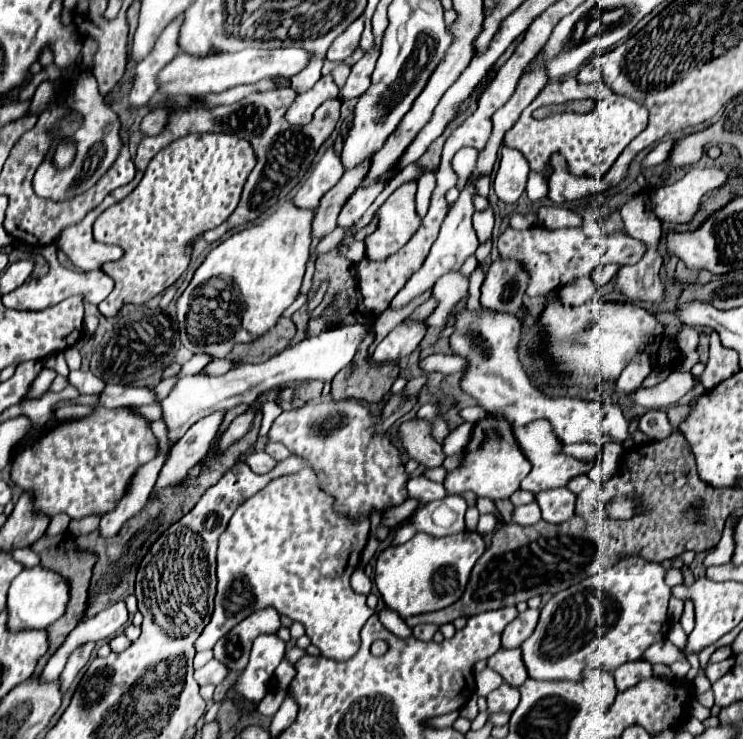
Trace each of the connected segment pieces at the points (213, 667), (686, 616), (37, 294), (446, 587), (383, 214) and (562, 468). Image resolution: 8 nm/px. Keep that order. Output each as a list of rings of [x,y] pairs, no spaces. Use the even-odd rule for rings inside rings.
[[[213,658],[203,668],[195,670],[195,680],[199,682],[199,686],[203,686],[203,684],[215,684],[217,686],[227,678],[227,674],[229,674],[229,668],[223,662]]]
[[[685,600],[685,610],[683,610],[683,616],[681,616],[681,626],[683,630],[689,634],[689,630],[693,630],[693,602]]]
[[[50,245],[44,247],[41,255],[50,265],[49,274],[45,274],[43,278],[31,278],[29,284],[21,284],[17,290],[3,294],[3,304],[17,308],[17,310],[43,310],[49,308],[53,304],[59,304],[61,300],[69,298],[69,296],[81,295],[85,302],[94,305],[101,303],[113,290],[114,281],[106,275],[101,269],[89,272],[77,272],[77,270],[67,270],[59,264],[57,259],[57,248]]]
[[[459,532],[443,538],[415,534],[409,542],[385,548],[375,564],[375,586],[383,602],[401,618],[441,610],[461,598],[475,560],[485,552],[485,542],[477,532]]]
[[[412,180],[407,182],[399,186],[399,188],[377,208],[377,212],[375,212],[375,216],[379,218],[377,230],[365,238],[365,244],[367,244],[367,246],[365,246],[365,258],[367,258],[367,260],[385,262],[391,254],[395,254],[397,250],[401,250],[401,248],[407,244],[407,240],[417,232],[417,228],[421,226],[421,220],[423,220],[423,218],[417,214],[417,208],[415,206],[416,192],[417,181]]]
[[[533,420],[527,426],[521,426],[515,430],[515,438],[521,444],[521,452],[527,456],[527,460],[533,464],[533,470],[525,476],[525,480],[521,482],[523,490],[529,490],[533,494],[539,494],[543,490],[551,490],[551,488],[561,488],[565,486],[573,476],[577,474],[587,475],[593,467],[593,463],[581,462],[575,460],[569,454],[563,454],[563,444],[561,440],[555,436],[553,426],[549,420]]]

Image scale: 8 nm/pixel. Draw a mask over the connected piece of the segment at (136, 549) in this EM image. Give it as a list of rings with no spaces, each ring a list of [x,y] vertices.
[[[257,414],[253,430],[241,442],[237,442],[237,446],[233,446],[233,450],[227,450],[221,458],[217,458],[217,462],[211,462],[209,466],[205,466],[205,470],[201,470],[201,464],[197,464],[191,470],[189,478],[181,486],[173,486],[173,490],[163,490],[161,494],[157,494],[157,502],[153,502],[153,506],[149,506],[149,502],[147,502],[145,510],[141,510],[141,514],[131,518],[121,528],[121,534],[117,534],[117,538],[101,538],[97,532],[93,532],[87,536],[79,536],[75,540],[75,544],[81,550],[97,554],[97,562],[93,566],[93,576],[91,576],[91,586],[89,586],[87,612],[81,618],[81,622],[85,622],[87,618],[93,618],[97,612],[109,608],[111,604],[115,604],[119,600],[125,600],[127,594],[135,592],[135,574],[137,574],[141,558],[147,554],[151,544],[165,532],[165,528],[169,528],[173,522],[181,520],[195,506],[195,502],[201,498],[201,494],[209,486],[213,486],[241,458],[241,454],[245,454],[255,444],[255,440],[259,436],[259,428],[261,428],[261,414]]]

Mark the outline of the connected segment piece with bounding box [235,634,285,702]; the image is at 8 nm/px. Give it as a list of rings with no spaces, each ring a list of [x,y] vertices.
[[[261,634],[253,642],[247,668],[235,682],[235,696],[243,694],[247,700],[259,702],[265,696],[273,670],[279,666],[283,656],[285,642],[277,634]]]

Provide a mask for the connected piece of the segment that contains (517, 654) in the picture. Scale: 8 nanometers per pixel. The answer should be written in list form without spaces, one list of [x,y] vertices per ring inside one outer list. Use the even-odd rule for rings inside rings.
[[[499,648],[487,658],[487,666],[499,672],[507,684],[521,686],[527,680],[527,670],[521,660],[521,648]]]

